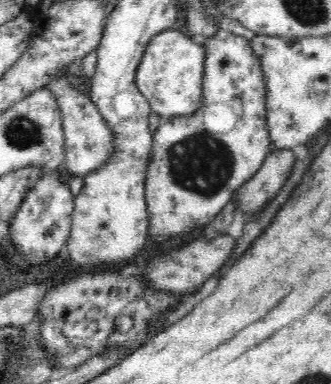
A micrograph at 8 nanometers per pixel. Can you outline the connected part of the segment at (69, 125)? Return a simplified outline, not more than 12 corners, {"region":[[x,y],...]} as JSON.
{"region":[[71,76],[48,82],[65,137],[65,167],[84,177],[114,153],[114,134]]}

